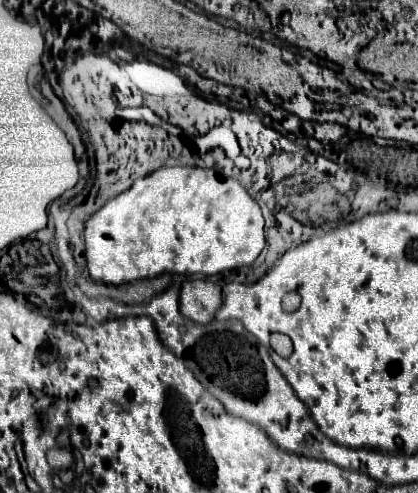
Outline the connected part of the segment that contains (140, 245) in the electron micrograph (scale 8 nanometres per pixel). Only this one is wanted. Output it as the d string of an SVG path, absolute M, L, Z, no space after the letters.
M184 165L160 167L158 171L136 179L130 189L106 201L106 205L86 221L84 241L90 279L108 285L124 285L136 279L158 277L162 273L216 275L252 265L266 245L260 207L238 181L222 177L214 169Z

